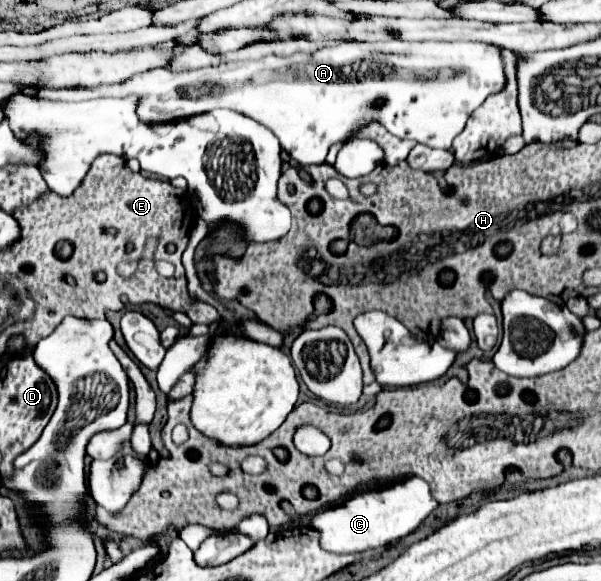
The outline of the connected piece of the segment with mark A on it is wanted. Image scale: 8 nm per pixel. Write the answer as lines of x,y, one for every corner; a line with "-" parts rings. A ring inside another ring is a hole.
386,41
386,43
340,43
328,49
316,49
312,53
296,53
290,57
264,57
258,61
230,61
216,67
202,67
194,71
174,73
170,69
154,69
144,75
136,75
120,85
102,85
94,89
76,87
62,91
40,91
38,95
54,101
84,101
94,97
126,97
130,93
142,95
138,115
144,123
166,123
172,119
184,119
200,115
218,107
234,109
248,115
274,131
282,149
300,165
320,165
326,159
330,145
346,143
368,127
372,119
382,123
392,135
400,139
412,139
428,147
450,149
454,137
462,133
468,117
478,109
484,99
498,93
504,87
504,67
500,47
486,43
440,43
440,41
-
384,97
384,109
374,109
372,103

